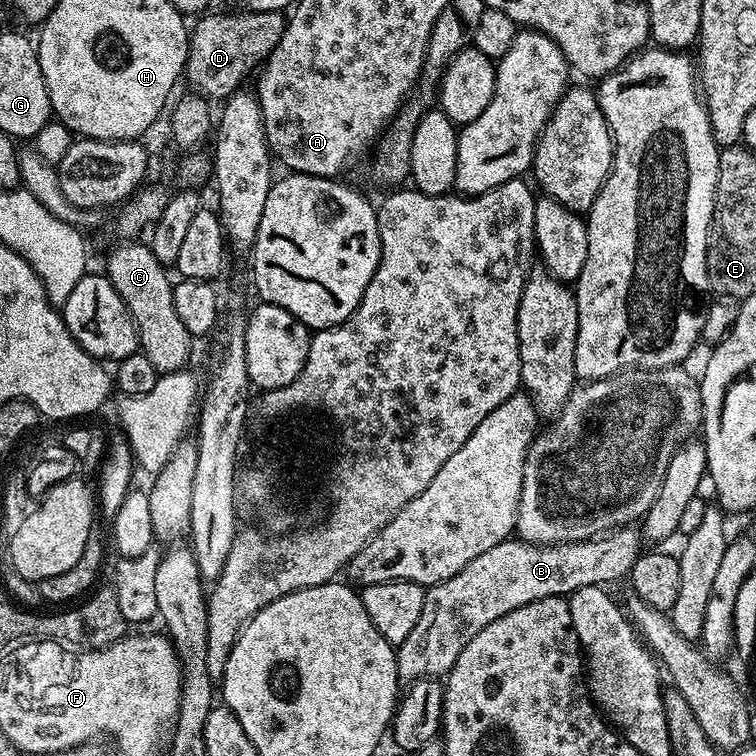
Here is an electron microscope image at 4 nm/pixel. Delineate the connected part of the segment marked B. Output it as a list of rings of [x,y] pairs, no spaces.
[[[625,526],[573,544],[531,544],[509,538],[498,546],[490,546],[486,554],[478,554],[454,578],[446,578],[425,591],[422,614],[414,630],[396,648],[397,677],[404,682],[447,677],[454,662],[458,662],[458,654],[466,650],[466,642],[482,626],[502,618],[502,614],[542,598],[567,598],[582,586],[612,586],[615,580],[623,581],[641,556],[640,544],[641,533],[635,527]]]

